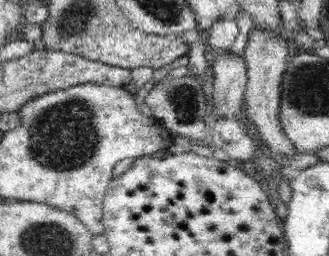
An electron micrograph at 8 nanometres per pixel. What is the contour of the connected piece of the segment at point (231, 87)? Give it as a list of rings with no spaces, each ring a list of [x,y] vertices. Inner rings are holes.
[[[229,49],[217,51],[213,72],[215,115],[233,116],[241,109],[248,83],[248,69],[243,55]]]

